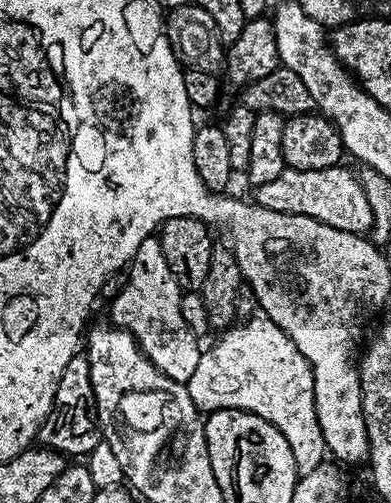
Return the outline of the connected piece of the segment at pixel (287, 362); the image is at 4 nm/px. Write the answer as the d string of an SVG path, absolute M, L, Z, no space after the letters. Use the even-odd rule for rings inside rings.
M262 312L255 313L247 321L240 321L218 335L215 346L202 351L197 369L185 385L193 404L200 412L212 410L247 410L272 422L289 440L293 448L293 460L300 475L313 472L324 465L328 453L321 436L321 424L317 424L317 412L313 400L313 372L311 365L297 352L297 344L273 324Z

